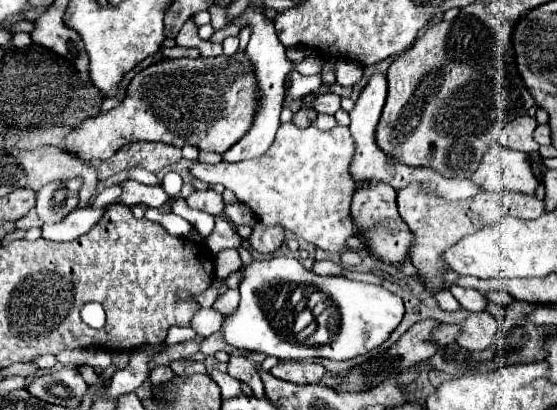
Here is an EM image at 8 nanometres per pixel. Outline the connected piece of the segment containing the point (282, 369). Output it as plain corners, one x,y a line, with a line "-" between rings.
279,362
275,368
271,368
271,374
295,382
295,384
313,384
319,382
325,376
325,368
315,362

